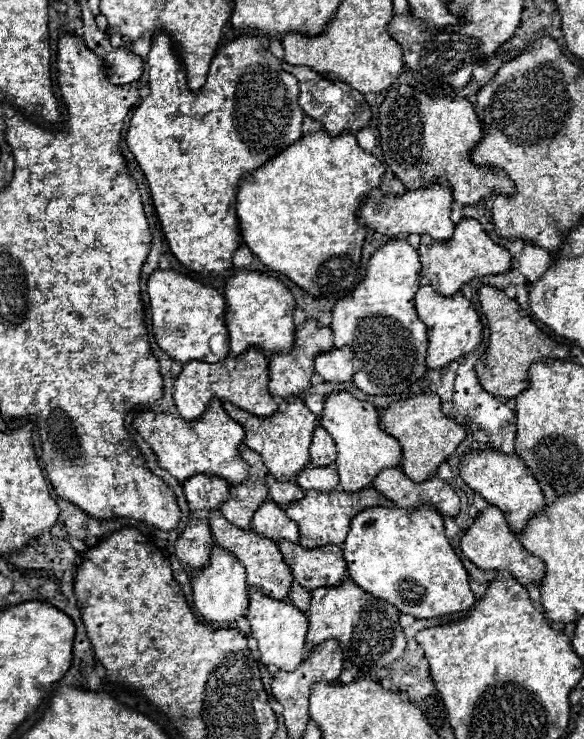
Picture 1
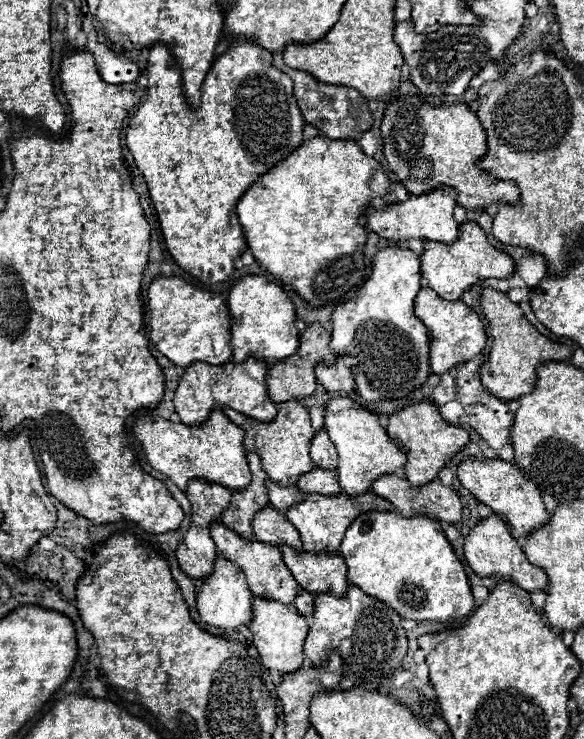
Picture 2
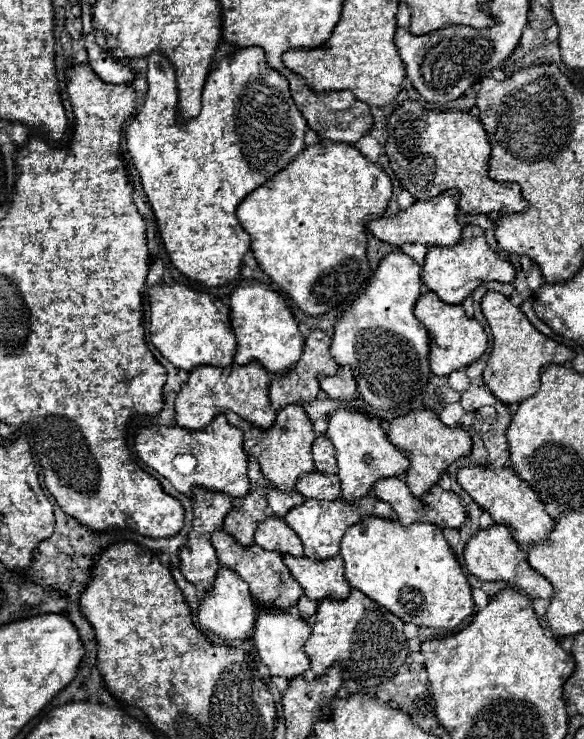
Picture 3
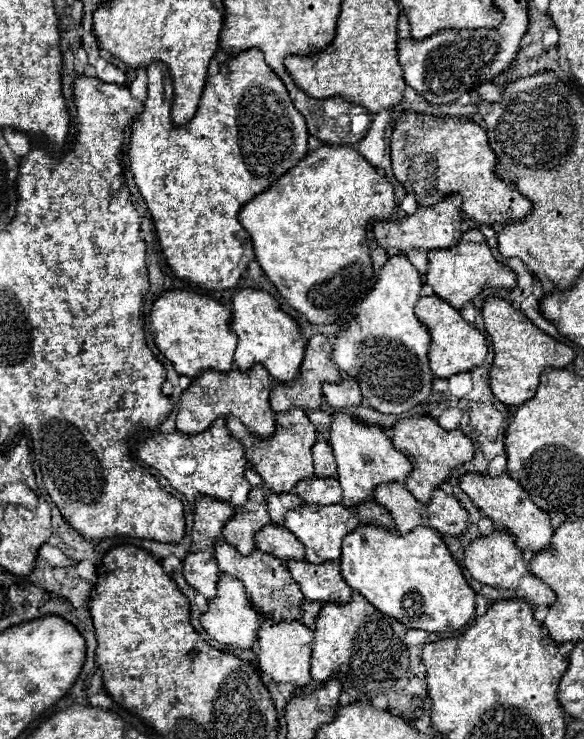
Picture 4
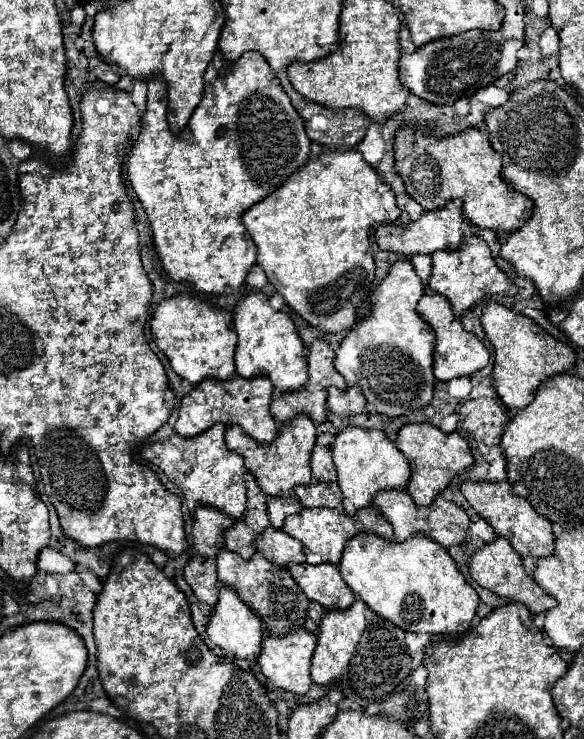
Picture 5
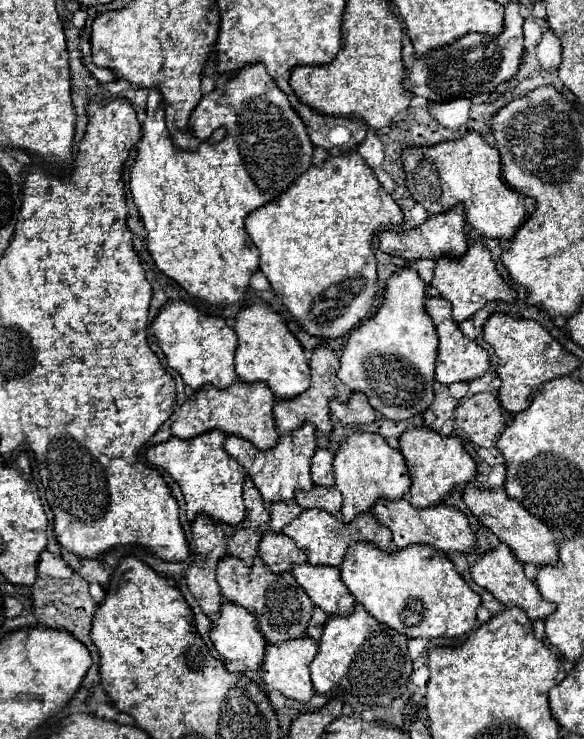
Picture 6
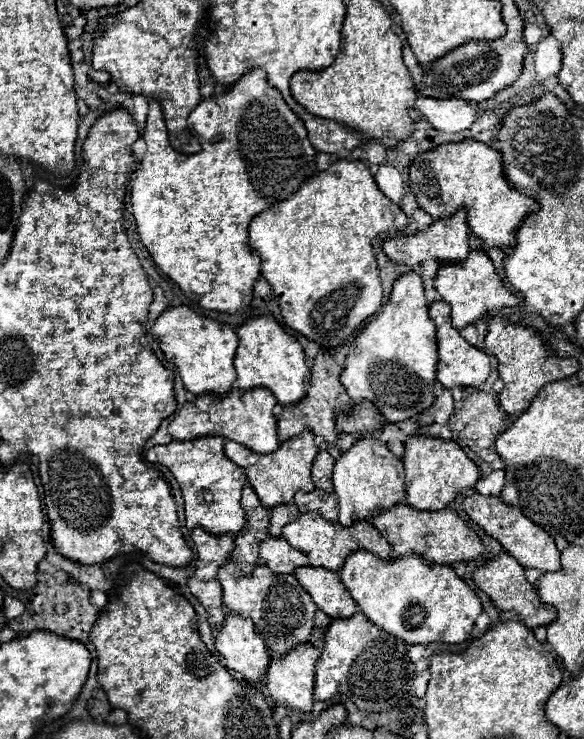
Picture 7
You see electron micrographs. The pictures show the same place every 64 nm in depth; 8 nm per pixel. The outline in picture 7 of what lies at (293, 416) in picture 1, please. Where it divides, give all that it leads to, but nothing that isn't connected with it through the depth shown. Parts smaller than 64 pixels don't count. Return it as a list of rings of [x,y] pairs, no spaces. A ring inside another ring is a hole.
[[[310,430],[280,444],[280,448],[274,454],[256,454],[254,450],[248,450],[246,446],[240,446],[238,442],[232,442],[232,440],[224,444],[224,452],[234,464],[246,470],[248,482],[252,484],[264,508],[274,508],[274,506],[292,502],[298,490],[304,490],[304,492],[314,490],[314,484],[310,478],[310,466],[314,462],[314,456],[320,452],[320,448],[314,444],[314,434]]]

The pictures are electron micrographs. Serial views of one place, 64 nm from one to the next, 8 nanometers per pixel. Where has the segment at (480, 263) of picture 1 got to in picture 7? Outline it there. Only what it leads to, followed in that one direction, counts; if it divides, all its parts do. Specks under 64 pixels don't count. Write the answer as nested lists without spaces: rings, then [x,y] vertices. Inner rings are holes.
[[[472,250],[464,262],[442,262],[434,278],[434,288],[440,292],[442,300],[452,306],[452,326],[458,330],[474,324],[490,310],[504,306],[514,308],[520,304],[520,300],[504,286],[484,250]]]

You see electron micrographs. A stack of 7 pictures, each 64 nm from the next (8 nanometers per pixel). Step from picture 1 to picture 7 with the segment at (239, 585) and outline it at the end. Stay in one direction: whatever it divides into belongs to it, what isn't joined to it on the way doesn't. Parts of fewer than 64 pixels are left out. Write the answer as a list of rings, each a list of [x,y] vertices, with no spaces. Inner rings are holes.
[[[226,610],[226,618],[216,630],[214,646],[224,656],[228,670],[244,674],[250,684],[264,678],[270,650],[250,618]]]

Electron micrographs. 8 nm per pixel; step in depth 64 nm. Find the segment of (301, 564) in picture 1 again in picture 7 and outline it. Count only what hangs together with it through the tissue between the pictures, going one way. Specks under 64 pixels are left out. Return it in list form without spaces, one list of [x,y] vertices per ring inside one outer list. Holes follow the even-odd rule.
[[[300,566],[294,570],[300,586],[312,596],[316,606],[330,618],[350,618],[358,612],[356,602],[332,570],[316,570],[316,566]]]

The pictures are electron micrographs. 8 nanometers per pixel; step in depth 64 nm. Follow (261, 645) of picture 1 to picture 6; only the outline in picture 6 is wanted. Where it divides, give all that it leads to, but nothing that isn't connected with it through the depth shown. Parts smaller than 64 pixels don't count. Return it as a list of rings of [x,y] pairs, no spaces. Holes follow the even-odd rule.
[[[304,636],[304,638],[292,638],[288,642],[276,642],[266,644],[266,654],[262,662],[262,678],[268,686],[268,690],[278,690],[284,696],[290,696],[298,702],[308,702],[312,696],[312,680],[310,680],[310,662],[314,660],[318,652],[318,642]]]

